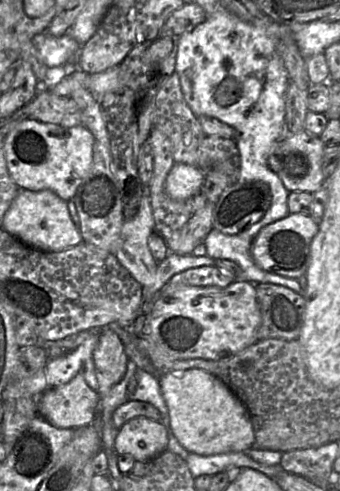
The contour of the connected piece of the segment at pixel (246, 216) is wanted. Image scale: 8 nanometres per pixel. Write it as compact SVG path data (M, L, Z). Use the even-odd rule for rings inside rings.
M235 182L223 191L215 204L213 229L226 235L236 235L259 221L271 202L271 191L267 183Z

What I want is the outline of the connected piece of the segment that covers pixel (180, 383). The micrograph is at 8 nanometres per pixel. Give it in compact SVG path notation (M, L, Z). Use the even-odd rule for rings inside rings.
M190 368L160 375L158 380L168 408L171 430L187 451L209 456L247 452L254 447L248 409L219 378L204 370Z

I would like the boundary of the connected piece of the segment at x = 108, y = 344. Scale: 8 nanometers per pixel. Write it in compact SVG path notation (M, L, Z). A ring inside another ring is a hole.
M104 328L97 332L99 341L93 353L93 359L98 383L97 392L102 400L124 377L129 357L113 329Z

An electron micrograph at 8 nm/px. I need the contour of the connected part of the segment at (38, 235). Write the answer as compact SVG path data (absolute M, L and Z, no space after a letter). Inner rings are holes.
M19 189L5 214L2 226L24 244L47 252L60 252L83 242L81 232L70 216L67 201L47 189Z

